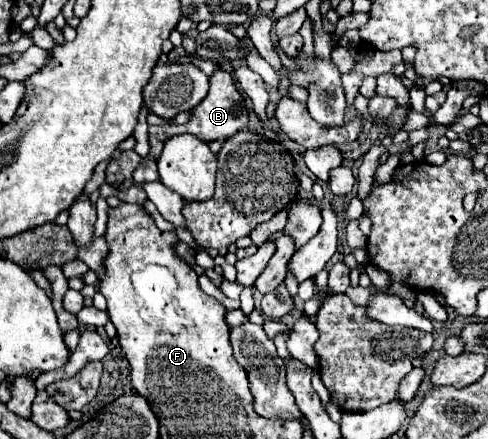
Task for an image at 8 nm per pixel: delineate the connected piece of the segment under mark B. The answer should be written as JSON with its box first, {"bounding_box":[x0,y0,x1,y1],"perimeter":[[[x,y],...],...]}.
{"bounding_box":[149,70,247,158],"perimeter":[[[217,70],[213,76],[211,76],[211,88],[209,88],[209,94],[205,96],[205,100],[193,108],[193,116],[187,124],[179,126],[179,124],[165,124],[165,126],[149,126],[149,142],[151,142],[151,156],[157,158],[161,154],[161,148],[163,148],[163,142],[175,134],[193,134],[205,142],[211,142],[211,140],[227,140],[229,136],[233,136],[239,128],[245,128],[247,126],[247,110],[245,110],[245,104],[243,104],[243,96],[239,94],[237,86],[235,86],[235,80],[229,72],[225,70]]]}

